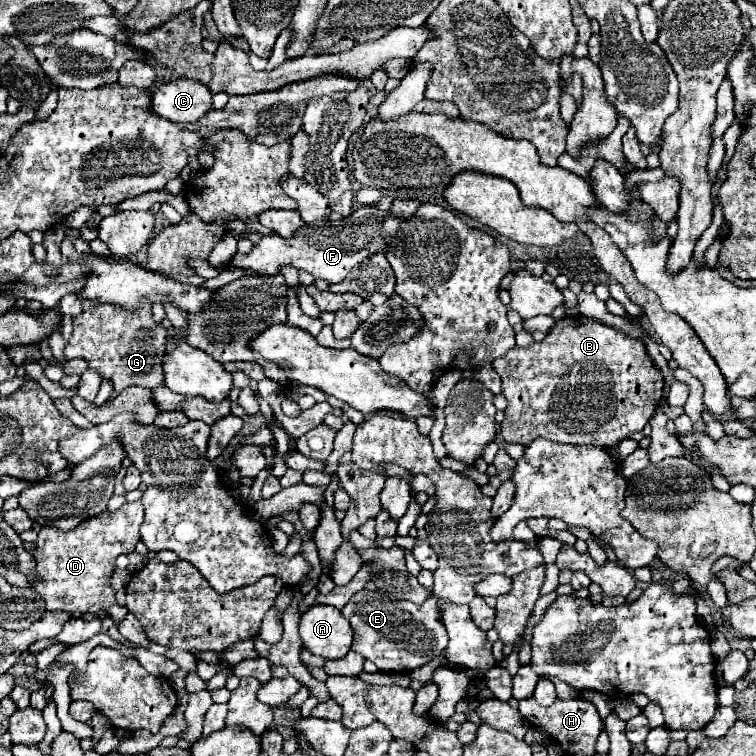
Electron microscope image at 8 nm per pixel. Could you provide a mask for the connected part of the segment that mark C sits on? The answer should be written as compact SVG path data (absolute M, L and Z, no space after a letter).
M173 80L151 92L151 112L169 122L197 122L211 110L211 92L195 80Z

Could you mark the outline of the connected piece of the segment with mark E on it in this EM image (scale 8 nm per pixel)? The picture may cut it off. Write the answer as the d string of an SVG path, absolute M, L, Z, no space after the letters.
M381 590L357 592L341 610L341 614L351 622L355 630L355 640L351 650L359 652L363 658L377 664L383 672L413 672L415 668L425 666L429 660L443 656L447 648L447 630L439 618L437 596L429 596L421 606L397 600Z

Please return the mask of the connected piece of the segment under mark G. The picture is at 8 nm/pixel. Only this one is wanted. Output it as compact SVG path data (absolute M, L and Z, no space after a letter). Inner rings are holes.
M83 300L83 312L73 318L73 336L65 344L63 356L65 360L83 358L91 370L95 370L103 380L109 380L113 384L113 392L109 396L109 402L123 392L129 386L141 386L141 388L157 388L163 384L163 356L165 356L165 342L169 338L167 328L163 328L161 322L153 320L151 304L143 300L139 308L123 308L117 304L105 304L105 302L91 302Z

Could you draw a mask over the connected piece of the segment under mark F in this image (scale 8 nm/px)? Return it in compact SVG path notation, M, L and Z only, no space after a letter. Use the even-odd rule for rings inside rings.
M375 206L357 208L349 218L337 216L335 220L315 220L311 224L303 224L291 238L281 238L279 234L263 236L249 254L235 252L225 266L225 270L251 270L259 276L275 276L283 266L293 266L297 270L305 270L315 278L323 278L331 284L339 284L345 276L363 260L363 256L371 256L375 252L387 252L391 238L397 234L399 224L403 220L389 216L387 212L377 210Z

